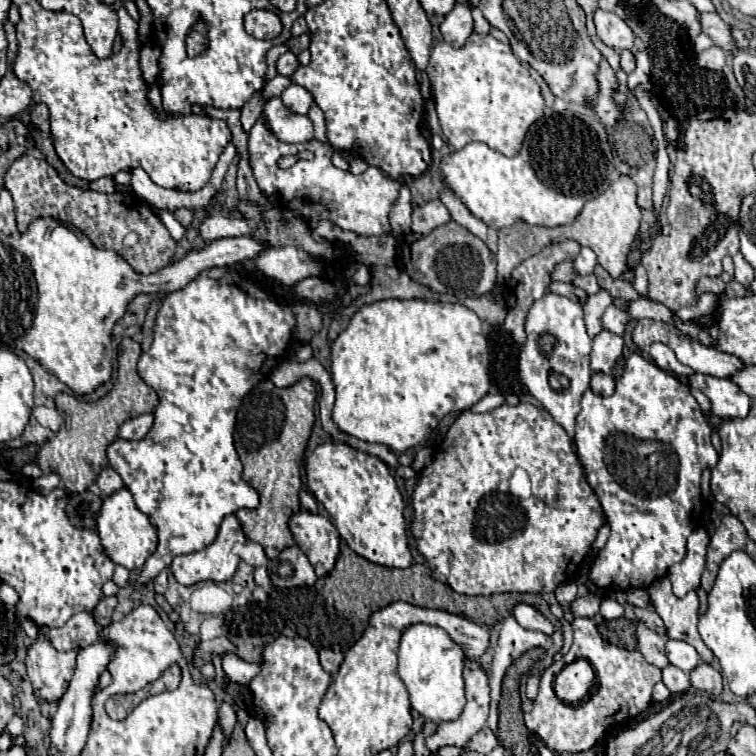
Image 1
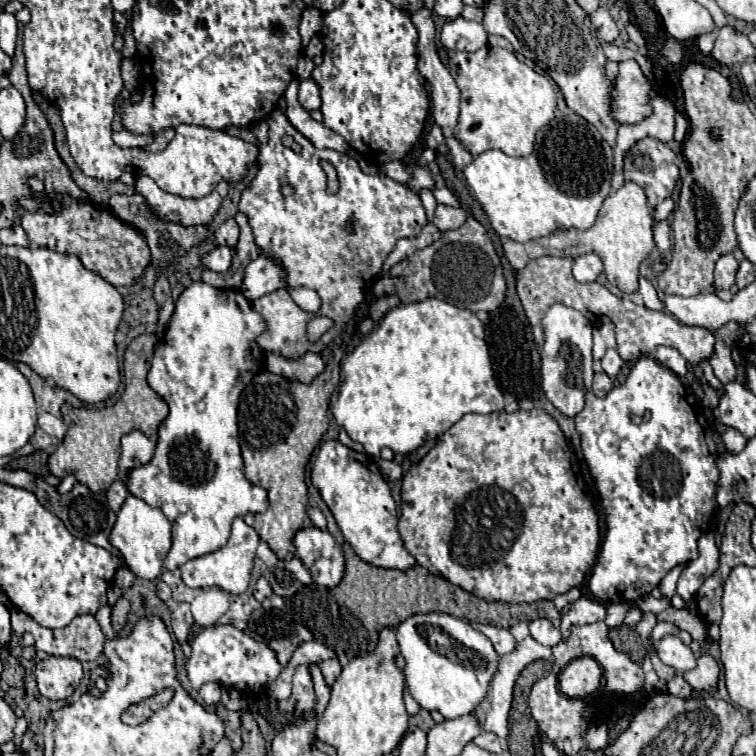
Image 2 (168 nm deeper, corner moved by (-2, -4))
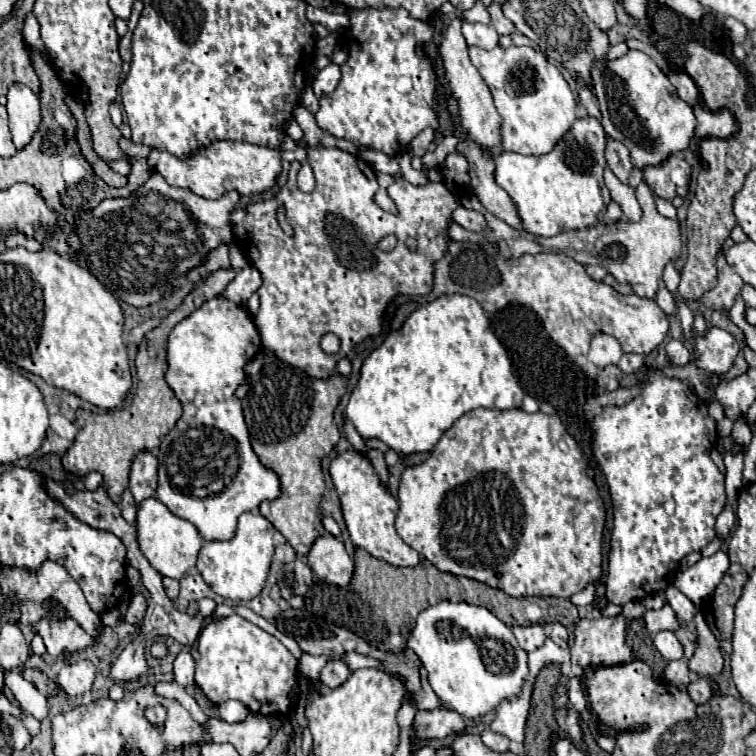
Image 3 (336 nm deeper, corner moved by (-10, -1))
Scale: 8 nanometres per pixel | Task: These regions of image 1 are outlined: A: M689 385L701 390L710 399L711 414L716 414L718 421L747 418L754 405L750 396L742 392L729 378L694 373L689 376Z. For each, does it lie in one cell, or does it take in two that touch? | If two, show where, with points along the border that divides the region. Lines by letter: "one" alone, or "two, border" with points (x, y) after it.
A: one

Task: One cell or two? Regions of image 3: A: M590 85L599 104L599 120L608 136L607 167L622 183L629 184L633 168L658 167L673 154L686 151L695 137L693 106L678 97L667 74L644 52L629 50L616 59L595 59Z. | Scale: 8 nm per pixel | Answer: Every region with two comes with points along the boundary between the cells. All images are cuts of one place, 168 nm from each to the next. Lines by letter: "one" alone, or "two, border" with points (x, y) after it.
A: two, border (608, 137), (619, 140), (626, 147), (633, 167)

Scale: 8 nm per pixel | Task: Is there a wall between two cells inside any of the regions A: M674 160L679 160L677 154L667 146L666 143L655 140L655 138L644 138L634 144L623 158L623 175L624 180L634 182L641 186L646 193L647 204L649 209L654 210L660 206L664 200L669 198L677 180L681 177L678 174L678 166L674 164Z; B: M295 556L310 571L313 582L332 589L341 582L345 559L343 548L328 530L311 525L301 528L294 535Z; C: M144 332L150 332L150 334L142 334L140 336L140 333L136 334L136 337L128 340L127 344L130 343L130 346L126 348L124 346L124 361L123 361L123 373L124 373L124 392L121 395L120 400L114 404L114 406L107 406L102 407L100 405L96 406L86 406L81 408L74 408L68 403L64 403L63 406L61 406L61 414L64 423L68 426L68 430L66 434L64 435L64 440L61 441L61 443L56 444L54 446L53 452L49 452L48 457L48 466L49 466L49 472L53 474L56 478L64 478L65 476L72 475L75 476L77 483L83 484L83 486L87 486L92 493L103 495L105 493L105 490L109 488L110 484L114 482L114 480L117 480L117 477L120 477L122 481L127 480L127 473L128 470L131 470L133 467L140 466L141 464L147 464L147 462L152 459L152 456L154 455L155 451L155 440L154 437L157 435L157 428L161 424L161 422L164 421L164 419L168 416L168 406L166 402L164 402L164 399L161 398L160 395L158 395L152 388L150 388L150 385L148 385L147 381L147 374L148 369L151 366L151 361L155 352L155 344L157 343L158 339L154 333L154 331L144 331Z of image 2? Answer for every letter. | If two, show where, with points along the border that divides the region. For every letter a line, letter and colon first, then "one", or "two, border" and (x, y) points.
A: one
B: one
C: two, border (153, 438), (143, 431), (134, 428), (120, 439), (119, 476)

